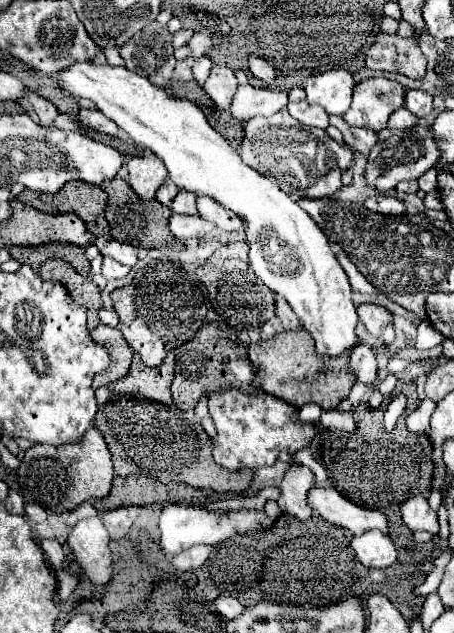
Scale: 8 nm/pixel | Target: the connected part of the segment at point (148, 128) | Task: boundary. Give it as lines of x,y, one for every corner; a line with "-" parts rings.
92,61
72,63
54,73
54,79
66,95
94,101
96,109
126,131
138,147
150,149
160,157
178,187
196,195
214,197
242,217
246,223
244,241
250,243
250,259
254,253
254,273
292,305
304,329
316,341
318,355
342,357
360,343
356,335
358,315
352,303
348,275
330,251
322,229
278,185
244,165
226,139
208,125
198,105
168,97
164,89
122,65
96,65

